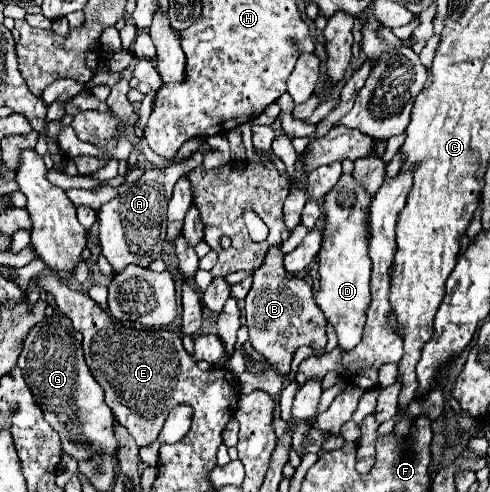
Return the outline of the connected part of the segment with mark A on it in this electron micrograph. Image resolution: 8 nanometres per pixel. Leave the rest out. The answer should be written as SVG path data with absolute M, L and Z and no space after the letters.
M198 150L182 162L168 164L168 168L146 170L138 178L136 184L122 184L118 188L118 194L96 210L96 218L98 218L98 226L100 226L98 238L100 238L102 254L108 258L114 272L122 272L128 264L138 264L138 266L146 268L148 262L152 262L154 258L158 258L162 254L164 242L166 242L166 226L164 226L166 206L170 202L174 184L184 174L188 174L190 170L200 166L202 158L204 158L204 150Z

